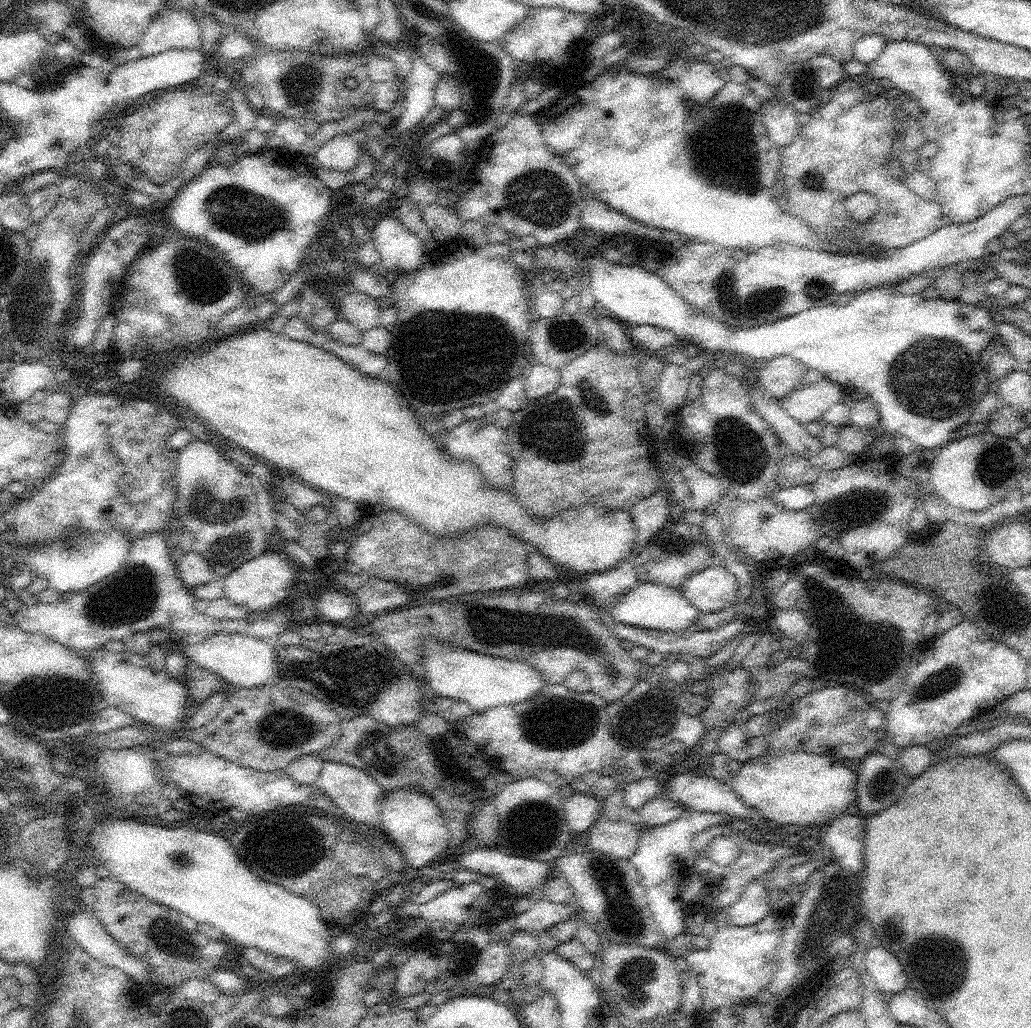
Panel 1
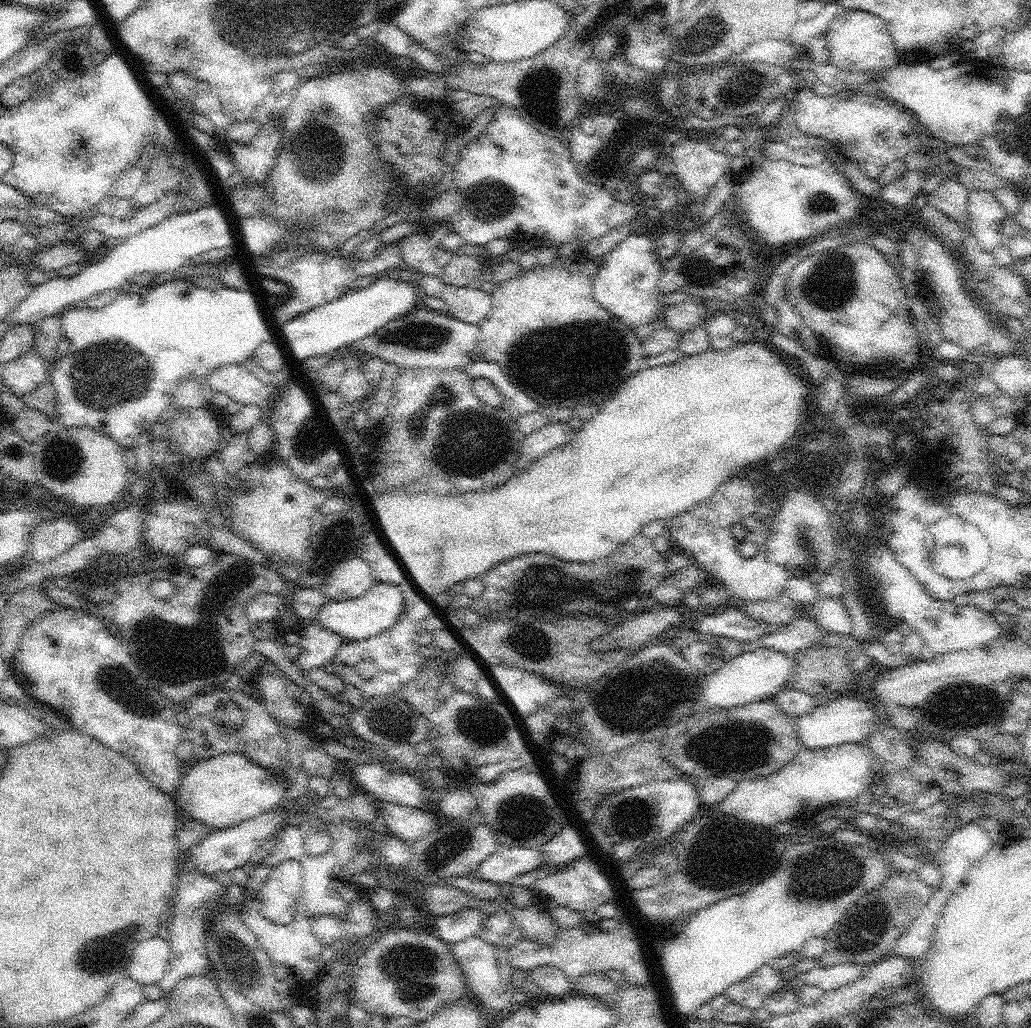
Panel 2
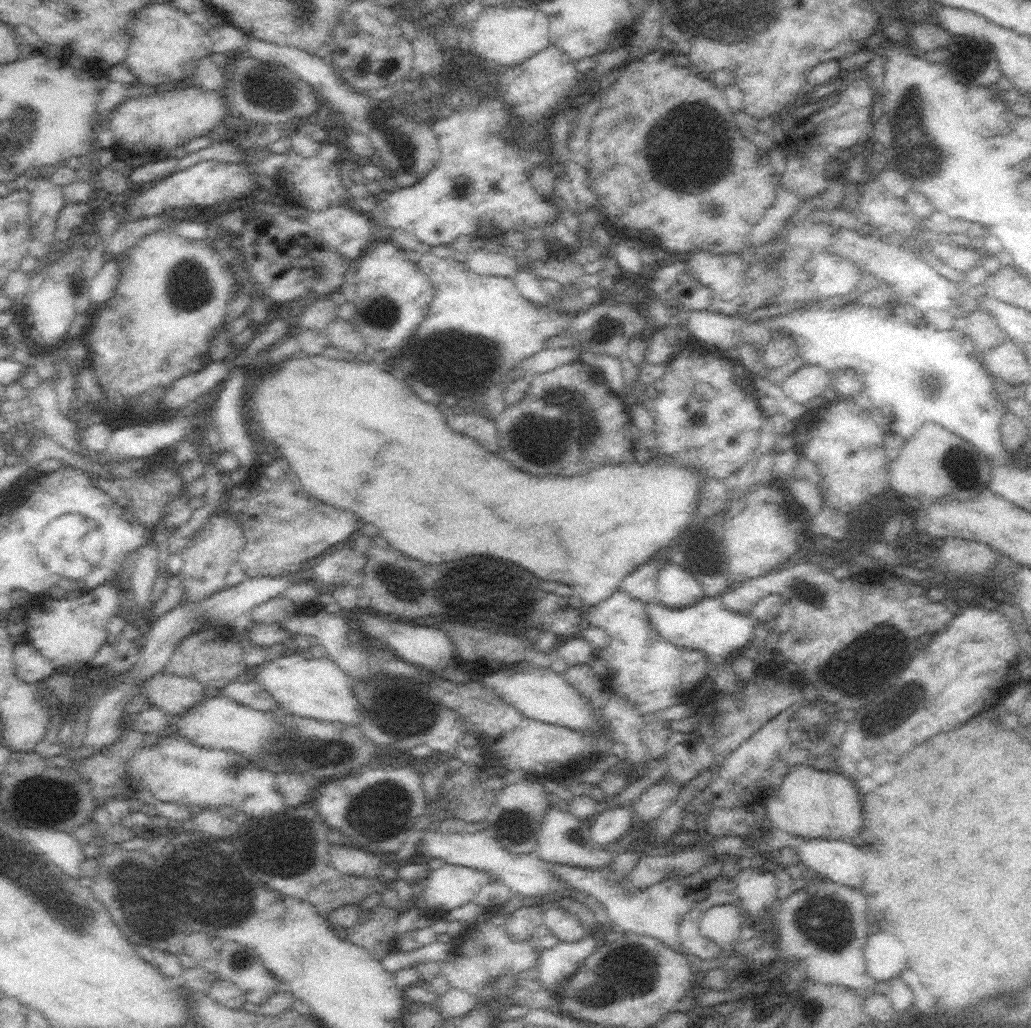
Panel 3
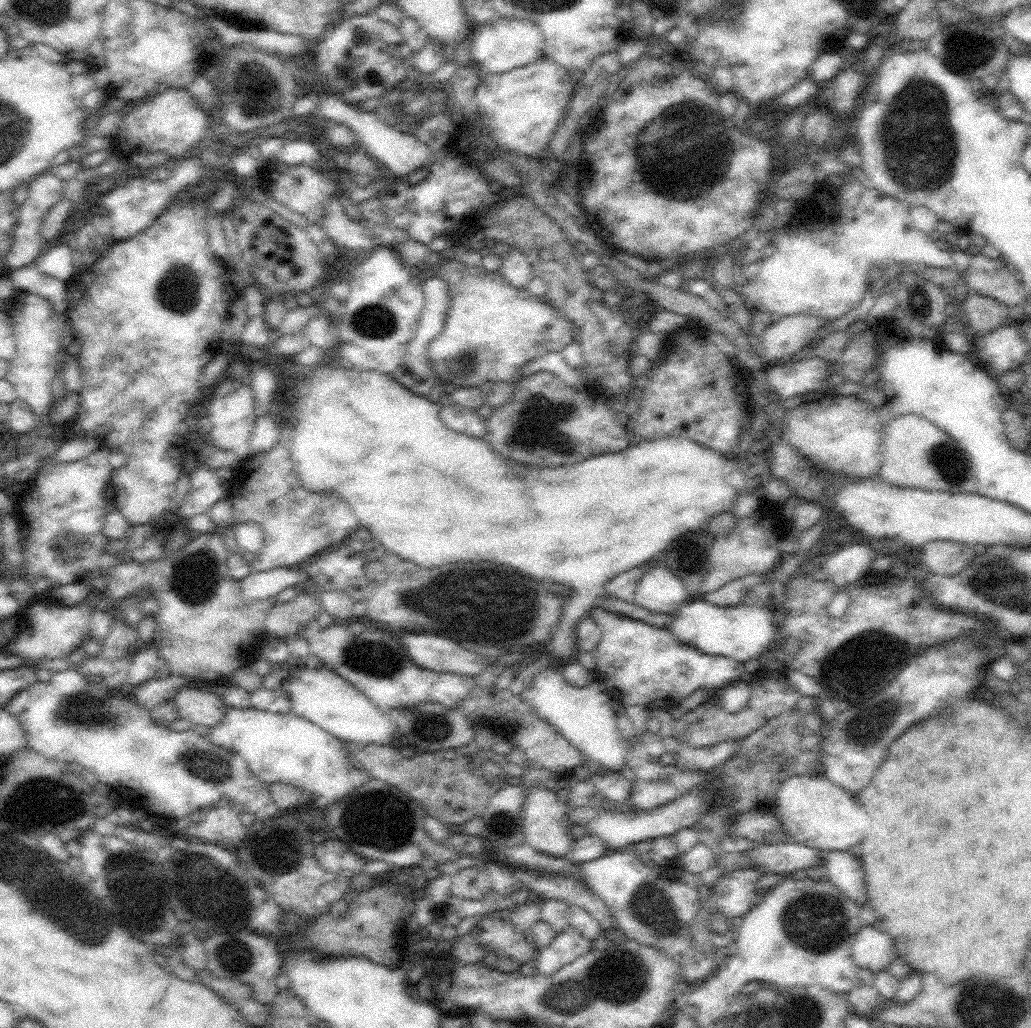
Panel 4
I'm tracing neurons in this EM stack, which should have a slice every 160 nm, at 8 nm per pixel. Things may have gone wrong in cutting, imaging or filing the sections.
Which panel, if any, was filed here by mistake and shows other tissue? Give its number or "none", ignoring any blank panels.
none

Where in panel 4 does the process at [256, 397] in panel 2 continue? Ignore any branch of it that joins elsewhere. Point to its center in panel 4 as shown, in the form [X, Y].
[811, 374]

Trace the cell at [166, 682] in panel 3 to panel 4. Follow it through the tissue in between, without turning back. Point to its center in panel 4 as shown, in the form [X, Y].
[202, 709]

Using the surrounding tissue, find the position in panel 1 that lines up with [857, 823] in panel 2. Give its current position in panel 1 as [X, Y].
[163, 817]

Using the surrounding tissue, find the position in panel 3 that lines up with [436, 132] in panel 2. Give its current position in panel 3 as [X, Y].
[583, 126]

